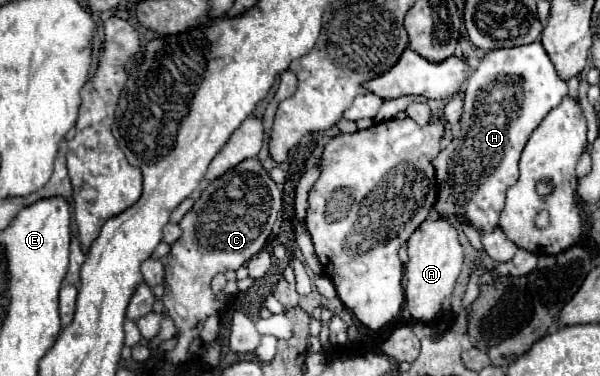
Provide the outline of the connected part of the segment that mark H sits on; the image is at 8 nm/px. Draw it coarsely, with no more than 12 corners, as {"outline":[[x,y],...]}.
{"outline":[[541,42],[483,56],[433,158],[439,218],[499,228],[567,96]]}

